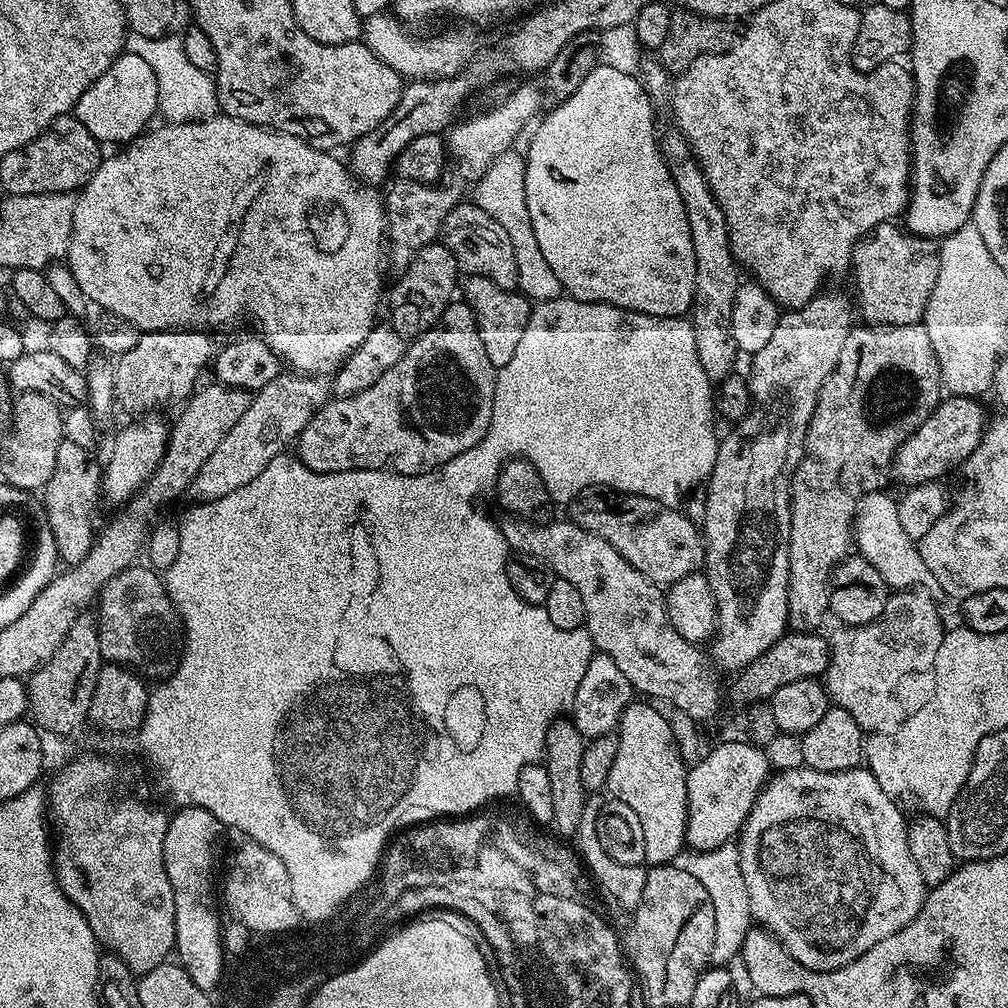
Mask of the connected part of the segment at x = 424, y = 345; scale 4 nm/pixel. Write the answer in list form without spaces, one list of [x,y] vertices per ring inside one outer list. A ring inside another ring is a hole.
[[[463,302],[448,304],[435,327],[421,333],[407,345],[402,359],[394,362],[368,388],[353,396],[329,399],[300,431],[298,458],[315,472],[349,472],[350,470],[385,470],[421,476],[441,468],[462,450],[470,450],[486,434],[494,410],[494,390],[498,369],[490,362],[482,338],[478,338],[476,315]]]

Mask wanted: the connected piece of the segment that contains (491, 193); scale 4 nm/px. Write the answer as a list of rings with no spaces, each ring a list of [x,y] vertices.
[[[511,148],[491,163],[486,174],[482,176],[474,189],[474,203],[484,210],[490,218],[494,219],[510,237],[510,244],[514,249],[515,262],[518,265],[517,289],[521,295],[527,296],[529,301],[540,303],[542,301],[556,300],[563,295],[561,282],[554,270],[542,258],[538,240],[534,235],[534,228],[530,226],[530,212],[526,205],[526,170],[525,155],[517,149]]]

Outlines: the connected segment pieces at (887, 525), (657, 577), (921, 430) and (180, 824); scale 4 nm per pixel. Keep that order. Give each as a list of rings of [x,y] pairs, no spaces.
[[[887,491],[871,492],[870,495],[864,497],[860,501],[860,506],[856,510],[856,518],[854,521],[854,548],[859,555],[866,558],[866,562],[870,562],[870,566],[874,566],[874,570],[878,570],[878,574],[882,574],[882,578],[892,590],[916,590],[921,586],[932,584],[932,575],[930,570],[926,570],[926,562],[922,562],[922,554],[920,553],[917,541],[910,538],[910,534],[906,534],[906,530],[902,530],[902,521],[898,518],[898,506],[893,497],[888,497]]]
[[[584,488],[582,491],[575,493],[568,504],[567,519],[576,524],[582,530],[610,542],[622,558],[634,566],[647,580],[652,581],[657,586],[671,586],[682,578],[686,578],[692,572],[701,571],[704,562],[704,538],[701,529],[688,516],[680,513],[679,507],[671,504],[663,504],[654,498],[645,496],[625,496],[612,488]]]
[[[949,395],[941,399],[934,414],[930,414],[930,418],[926,418],[926,422],[922,422],[922,426],[918,426],[918,430],[910,434],[897,450],[892,462],[895,479],[900,479],[904,486],[925,484],[931,480],[940,482],[951,468],[959,469],[984,437],[986,415],[980,403],[974,396]]]
[[[181,807],[171,813],[164,843],[166,878],[174,890],[176,946],[175,955],[188,971],[190,978],[202,989],[212,990],[225,975],[225,953],[216,939],[216,922],[209,908],[215,904],[209,895],[213,890],[213,869],[218,865],[216,843],[220,840],[222,825],[210,810]]]

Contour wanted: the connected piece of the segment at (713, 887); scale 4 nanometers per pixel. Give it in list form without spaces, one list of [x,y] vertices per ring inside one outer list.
[[[729,842],[709,852],[696,852],[693,855],[690,871],[710,894],[714,902],[714,950],[711,963],[716,966],[731,965],[731,960],[744,951],[746,934],[753,927],[754,921],[750,910],[750,894],[746,894],[746,878],[742,878],[740,850],[735,843]]]

